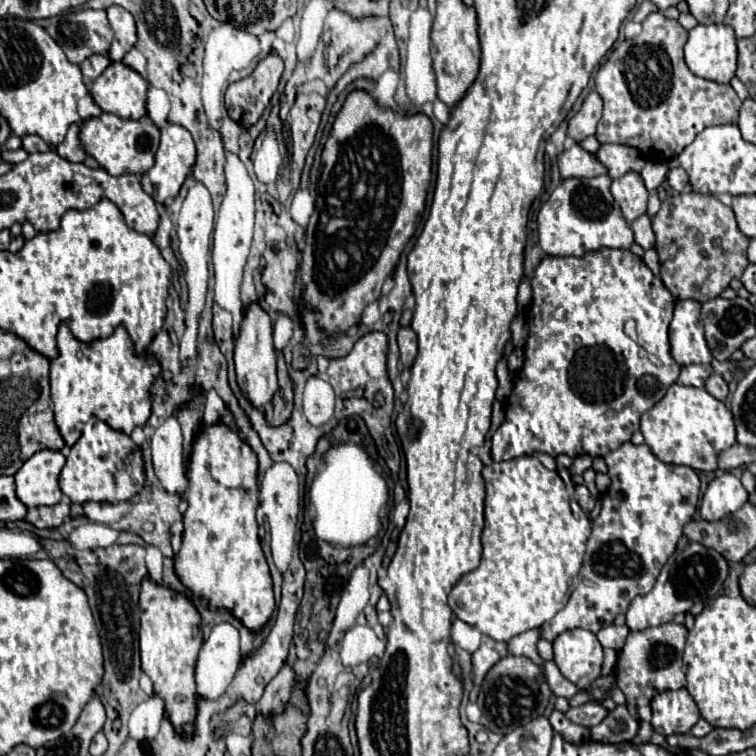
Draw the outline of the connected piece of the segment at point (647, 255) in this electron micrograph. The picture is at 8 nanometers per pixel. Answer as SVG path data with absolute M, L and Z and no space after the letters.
M649 249L645 251L644 256L642 257L646 266L653 272L657 277L660 276L660 265L659 258L655 249Z

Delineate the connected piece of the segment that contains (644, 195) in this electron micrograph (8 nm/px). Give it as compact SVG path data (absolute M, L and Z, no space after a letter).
M628 171L626 175L618 177L612 181L612 195L616 203L620 205L620 211L628 223L638 219L640 215L646 213L646 201L648 201L648 191L644 187L644 181L640 173Z

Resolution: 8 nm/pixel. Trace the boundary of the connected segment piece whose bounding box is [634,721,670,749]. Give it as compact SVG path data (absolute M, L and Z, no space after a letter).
M646 721L644 725L640 725L640 731L638 731L636 739L634 739L634 743L644 743L644 741L652 741L652 743L656 743L656 745L662 745L662 747L670 749L670 747L664 743L664 737L662 737L660 733L652 731L652 727L650 727L648 721Z

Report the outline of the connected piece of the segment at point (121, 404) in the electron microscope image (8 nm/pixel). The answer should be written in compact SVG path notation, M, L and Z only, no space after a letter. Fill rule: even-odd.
M66 323L60 325L58 331L58 351L60 357L50 361L50 387L52 387L52 409L56 415L56 425L64 443L72 447L78 441L84 427L92 419L106 421L112 429L130 435L134 427L142 427L150 417L150 391L148 387L154 383L160 367L156 367L156 359L152 355L136 357L132 339L118 327L116 333L108 339L96 341L92 345L80 343L72 337ZM142 363L138 371L136 365Z

